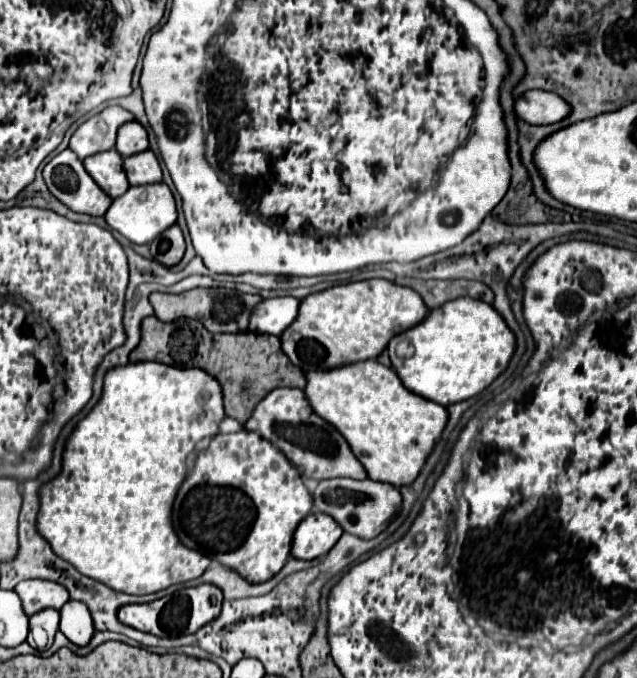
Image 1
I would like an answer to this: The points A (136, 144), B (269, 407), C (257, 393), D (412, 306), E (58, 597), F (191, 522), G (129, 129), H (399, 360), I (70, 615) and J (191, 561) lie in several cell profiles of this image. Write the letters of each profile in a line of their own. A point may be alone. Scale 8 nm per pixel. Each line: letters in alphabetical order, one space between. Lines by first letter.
A G
B
C
D
E
F
H
I
J

